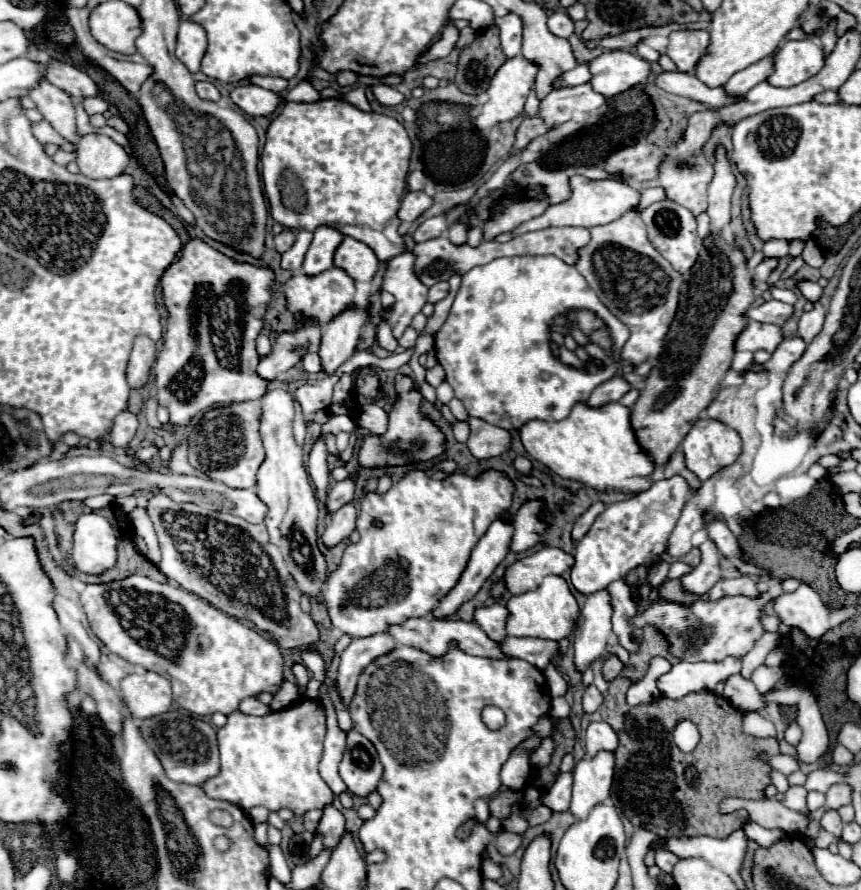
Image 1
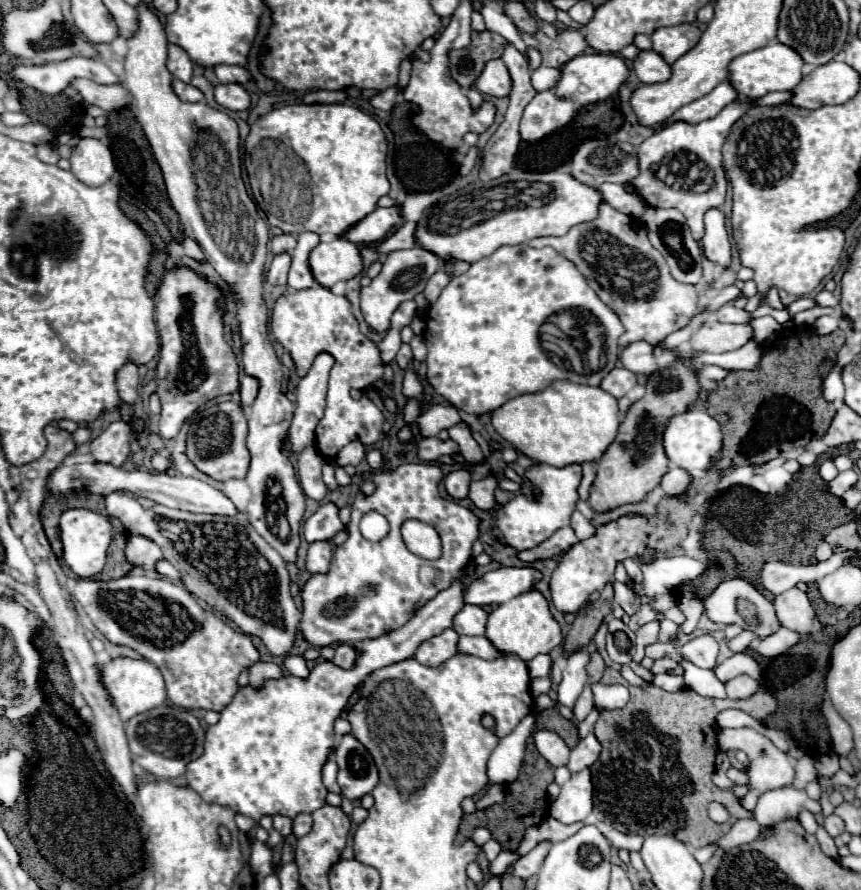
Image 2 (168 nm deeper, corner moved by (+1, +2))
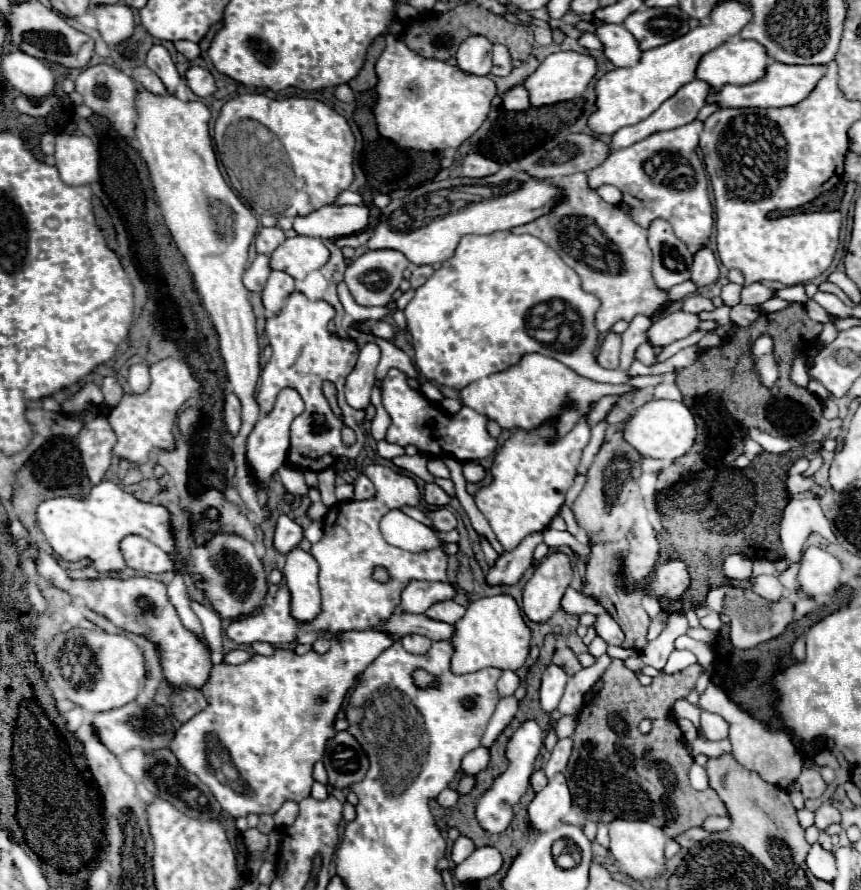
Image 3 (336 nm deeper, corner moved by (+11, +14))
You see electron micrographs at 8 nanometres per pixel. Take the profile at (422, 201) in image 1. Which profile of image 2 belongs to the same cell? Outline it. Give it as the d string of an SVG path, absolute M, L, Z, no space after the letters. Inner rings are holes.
M397 205L393 207L381 207L375 209L375 213L369 213L351 233L347 233L345 239L349 241L363 241L363 243L379 243L387 233L401 223L401 209Z

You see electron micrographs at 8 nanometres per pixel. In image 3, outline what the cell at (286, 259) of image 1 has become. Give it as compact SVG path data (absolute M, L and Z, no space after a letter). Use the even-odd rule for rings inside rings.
M257 255L257 259L253 261L253 265L245 271L245 277L243 277L245 289L251 291L251 293L263 291L269 273L271 273L271 269L269 269L269 257L267 255Z

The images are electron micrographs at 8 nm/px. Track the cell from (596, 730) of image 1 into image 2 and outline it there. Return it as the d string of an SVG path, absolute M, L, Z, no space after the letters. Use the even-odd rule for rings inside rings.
M589 733L587 737L583 737L575 749L571 749L571 759L567 763L567 767L571 769L571 773L577 773L585 767L591 767L599 755L601 755L601 743L595 737L595 733Z

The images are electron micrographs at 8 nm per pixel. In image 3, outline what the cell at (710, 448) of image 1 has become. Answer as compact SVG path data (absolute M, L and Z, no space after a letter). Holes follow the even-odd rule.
M653 399L639 407L625 423L623 423L623 439L635 447L643 457L651 459L677 459L685 455L695 441L695 421L693 413L681 401L663 401Z

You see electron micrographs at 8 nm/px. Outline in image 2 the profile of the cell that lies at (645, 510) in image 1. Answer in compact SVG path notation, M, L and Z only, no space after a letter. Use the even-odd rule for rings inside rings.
M623 515L615 521L609 521L605 525L599 525L595 535L589 539L583 539L575 543L559 561L559 567L551 575L551 595L553 603L563 613L575 613L579 611L589 595L593 591L601 591L603 585L607 585L615 573L617 563L625 559L633 559L643 549L651 523L655 519L649 519L647 515Z

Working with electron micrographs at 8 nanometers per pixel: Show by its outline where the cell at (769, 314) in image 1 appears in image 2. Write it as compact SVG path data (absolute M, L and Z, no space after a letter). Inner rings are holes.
M727 303L721 309L717 309L717 319L723 323L751 323L751 313L735 307L733 303Z

